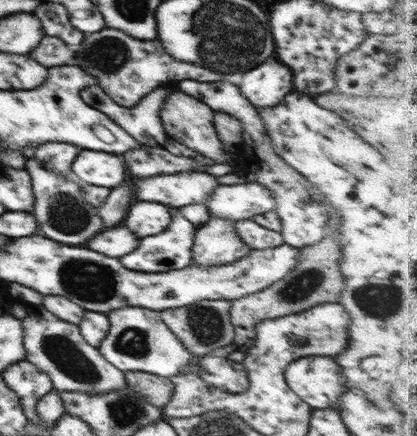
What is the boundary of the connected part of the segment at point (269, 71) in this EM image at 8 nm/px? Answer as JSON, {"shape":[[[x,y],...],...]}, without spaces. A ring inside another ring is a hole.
{"shape":[[[275,60],[275,63],[263,63],[251,71],[247,71],[241,79],[241,93],[256,107],[267,108],[275,107],[283,101],[287,93],[294,91],[292,71],[281,62]]]}

